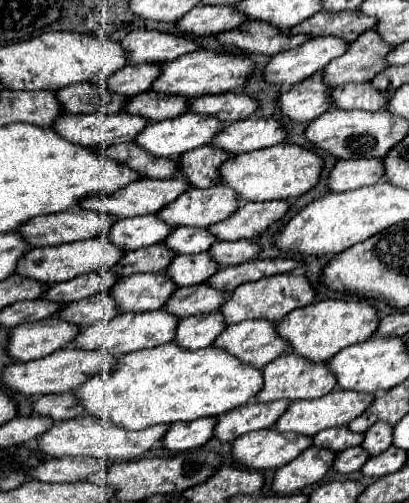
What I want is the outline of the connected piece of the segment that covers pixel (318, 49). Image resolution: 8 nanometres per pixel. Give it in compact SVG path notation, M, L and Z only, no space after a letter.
M335 36L311 38L307 40L307 44L271 56L263 68L263 80L267 84L285 86L287 90L293 84L323 70L325 64L341 56L345 50L347 44Z

